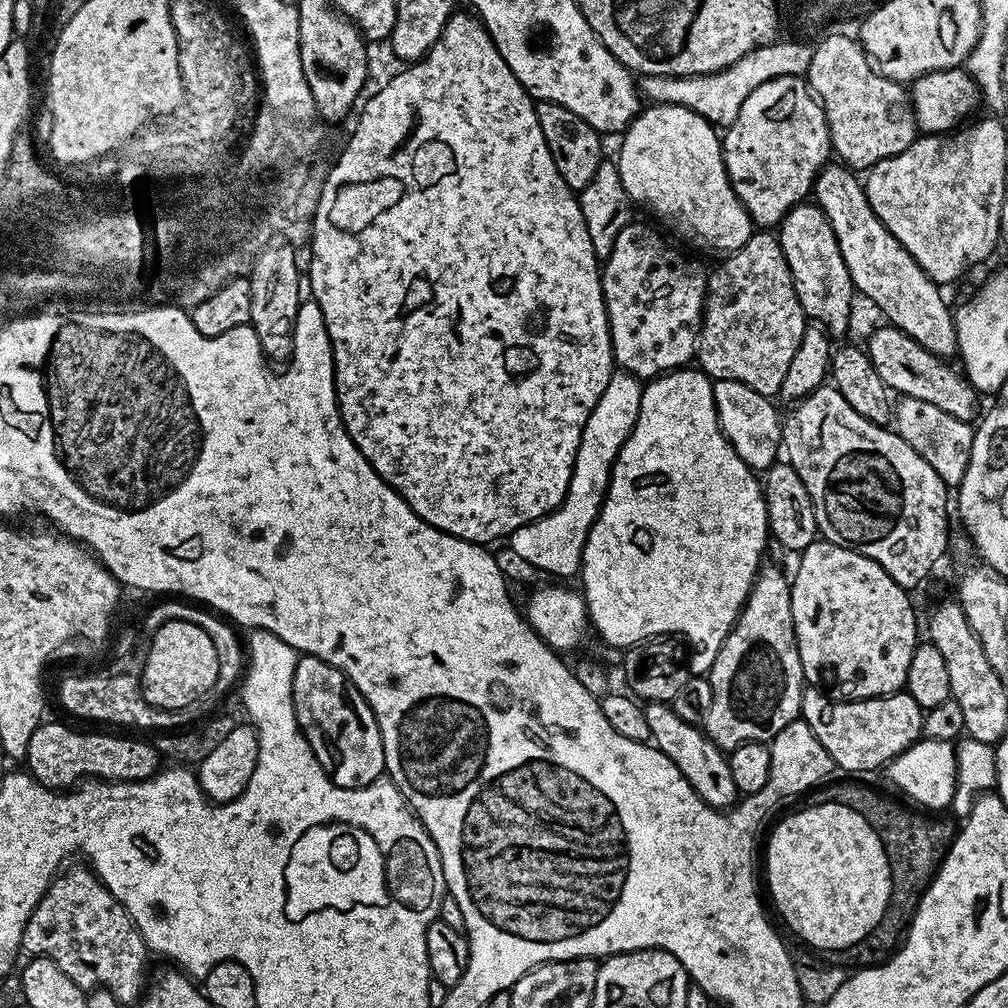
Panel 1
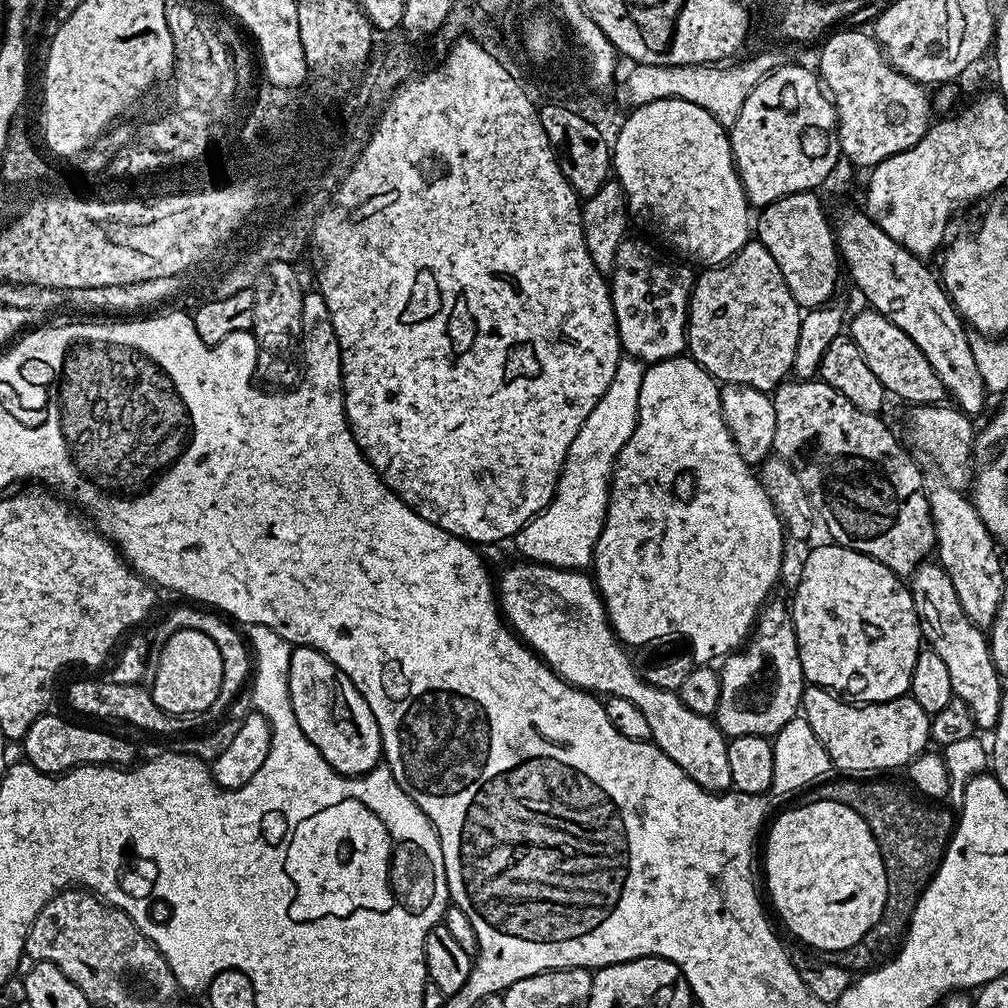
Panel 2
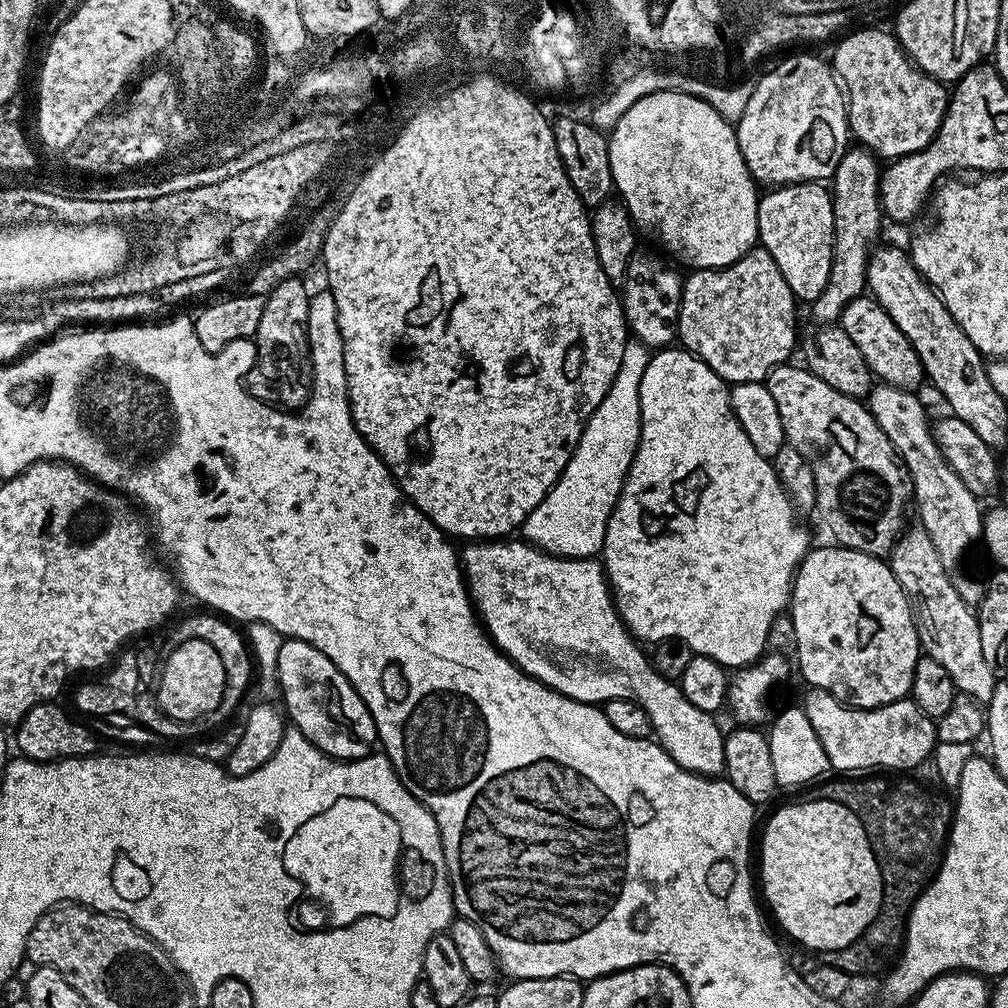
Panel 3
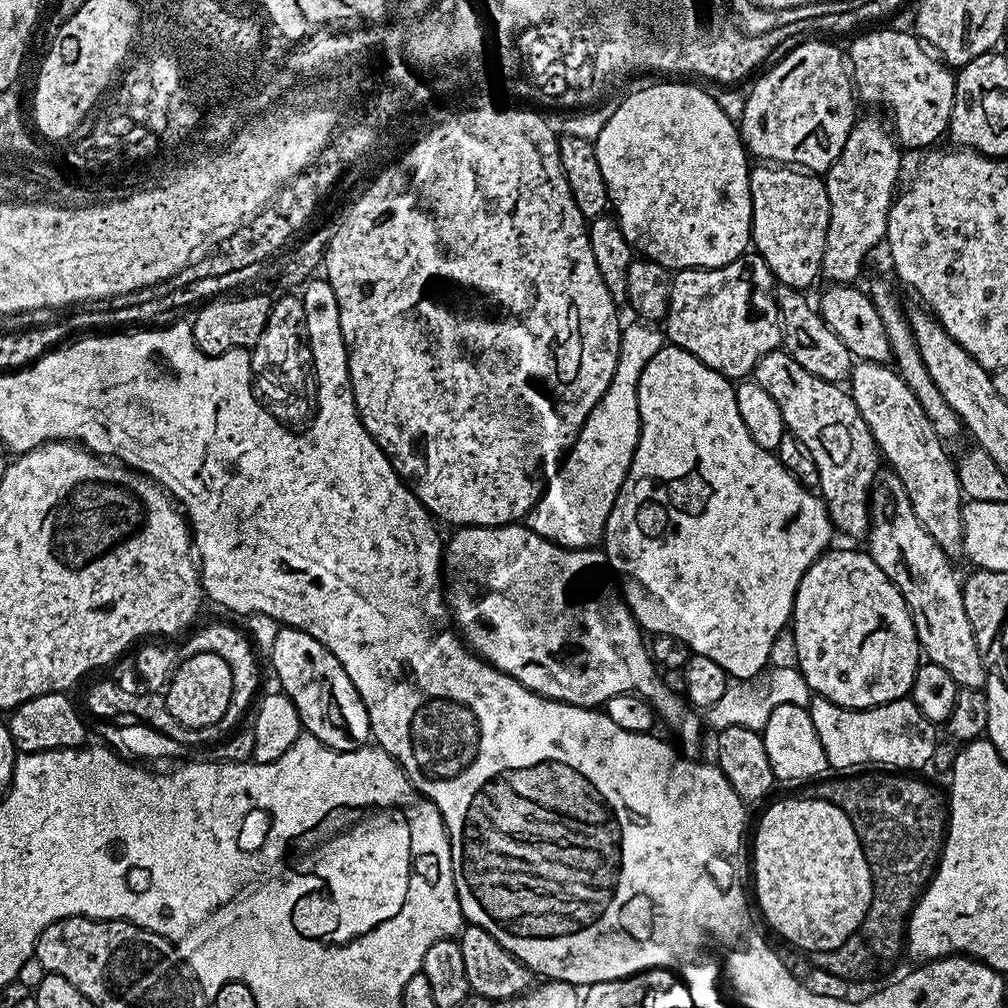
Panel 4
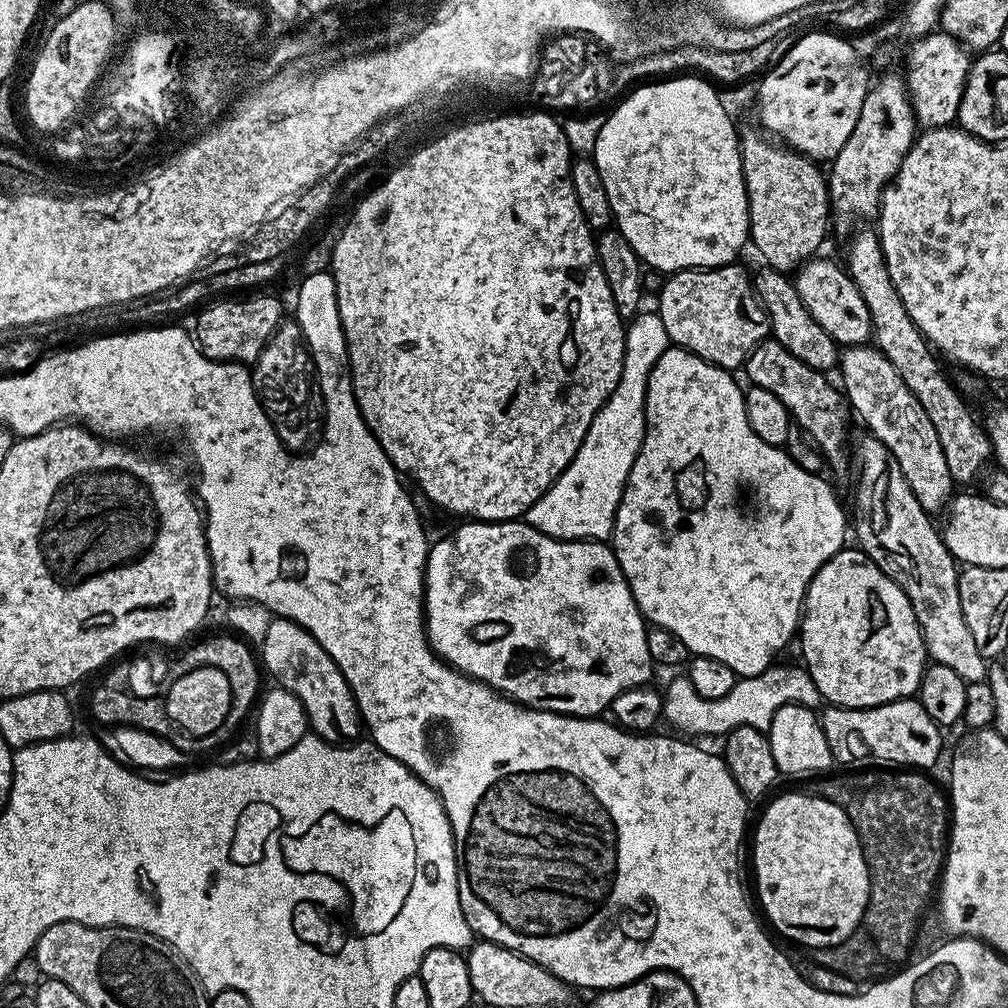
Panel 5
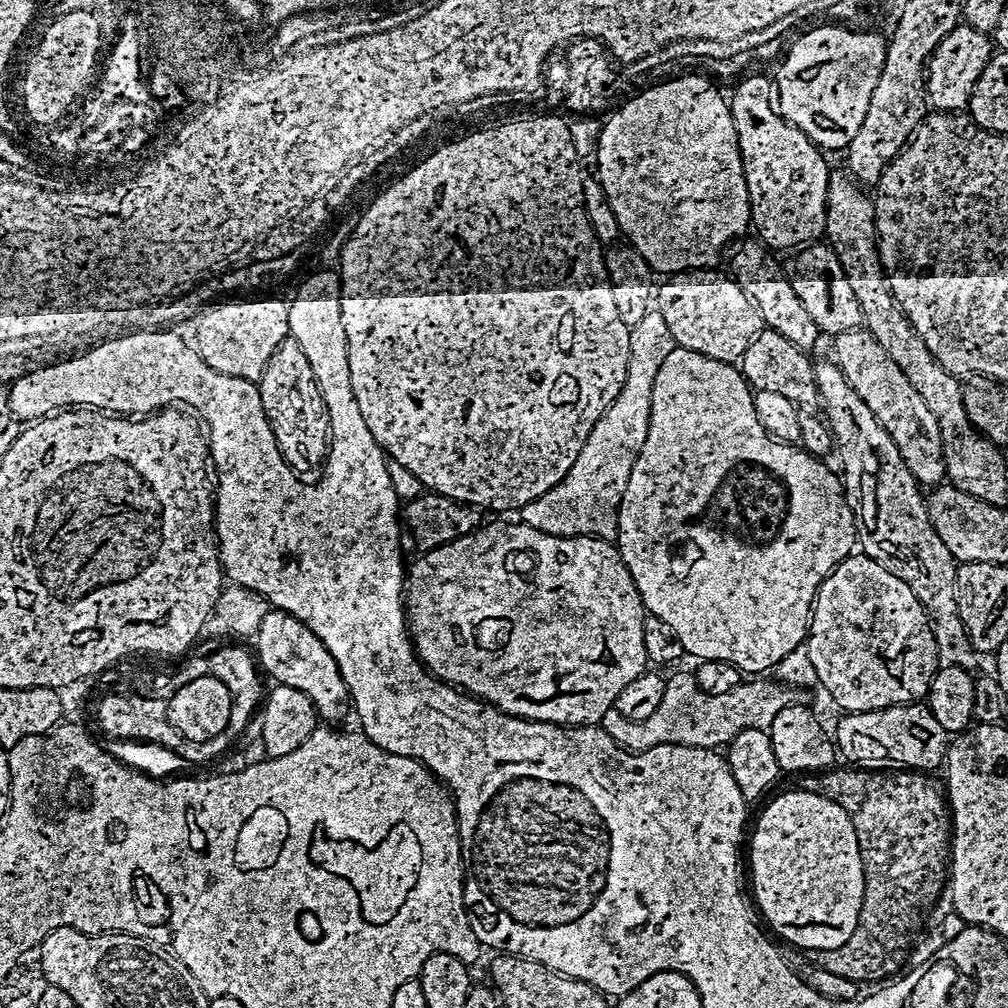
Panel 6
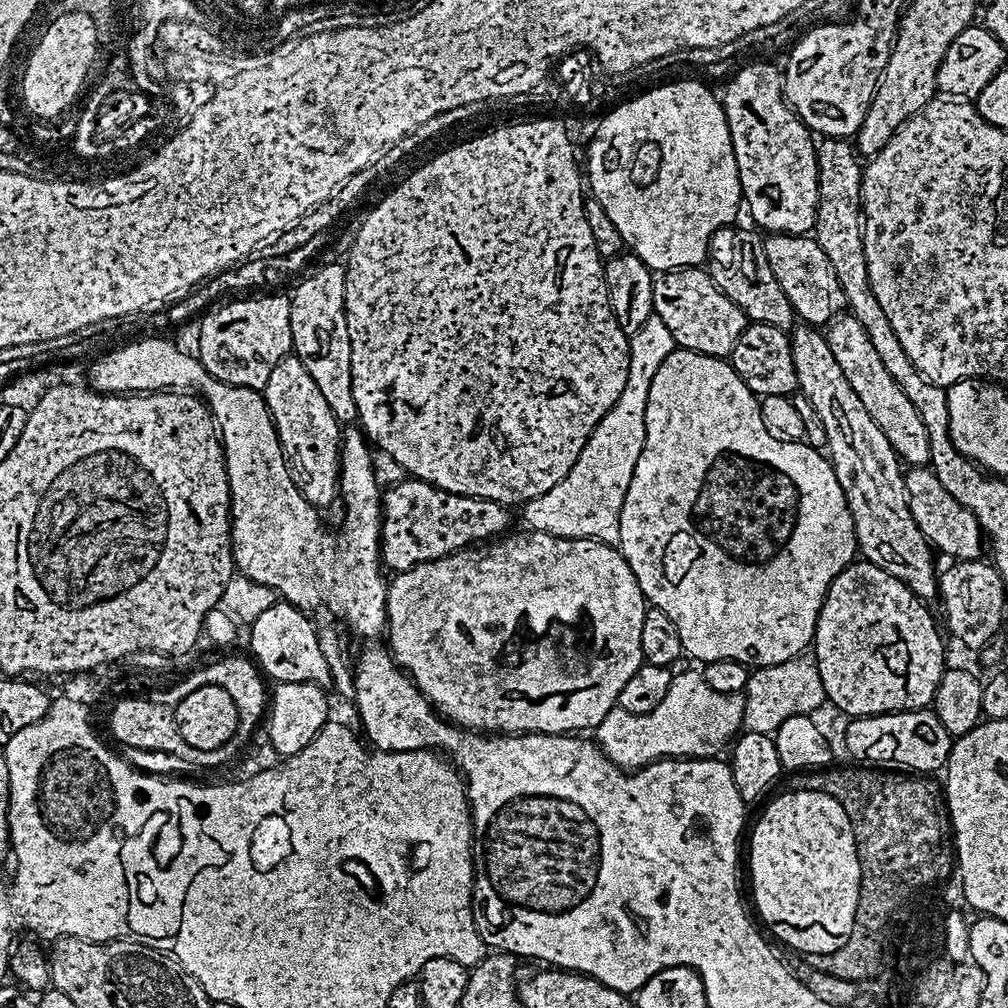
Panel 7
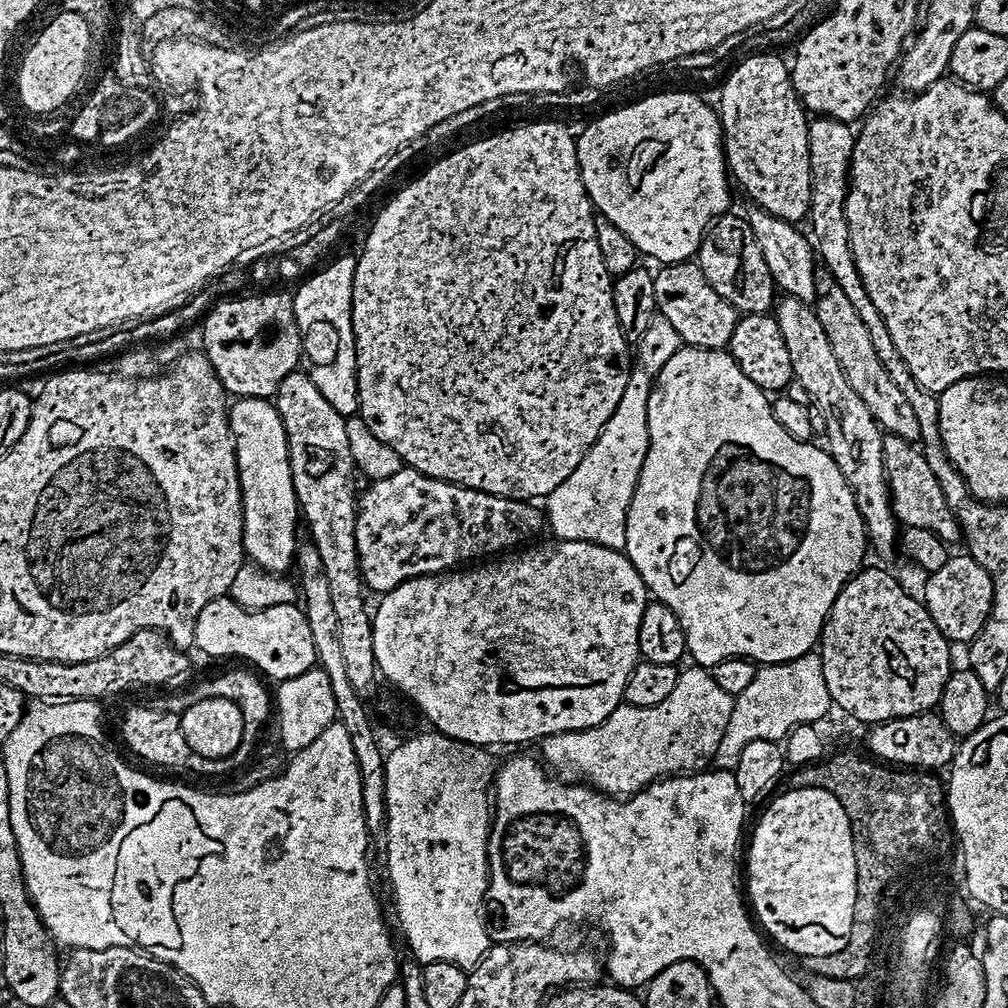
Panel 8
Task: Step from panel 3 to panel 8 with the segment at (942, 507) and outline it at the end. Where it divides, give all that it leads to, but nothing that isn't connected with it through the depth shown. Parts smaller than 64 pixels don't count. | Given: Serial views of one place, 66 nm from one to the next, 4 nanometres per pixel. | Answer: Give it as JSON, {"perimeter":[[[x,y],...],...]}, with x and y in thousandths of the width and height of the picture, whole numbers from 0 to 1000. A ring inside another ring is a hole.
{"perimeter":[[[824,276],[814,277],[808,305],[812,312],[812,319],[815,319],[815,327],[819,327],[819,335],[823,335],[823,343],[827,343],[827,355],[831,355],[831,363],[835,363],[835,371],[839,371],[843,383],[847,383],[847,391],[851,391],[851,395],[855,395],[855,399],[859,399],[863,411],[878,430],[894,433],[902,438],[908,438],[913,432],[913,424],[911,415],[907,415],[907,403],[903,403],[903,399],[899,399],[899,391],[895,391],[895,387],[891,387],[891,383],[885,378],[883,371],[879,371],[875,359],[871,359],[871,351],[867,351],[867,343],[863,340],[863,330],[859,328],[859,319],[855,319],[855,315],[851,315],[851,308],[847,308],[847,304],[843,304],[843,296],[839,296],[839,292],[835,292],[835,284],[831,284]]]}

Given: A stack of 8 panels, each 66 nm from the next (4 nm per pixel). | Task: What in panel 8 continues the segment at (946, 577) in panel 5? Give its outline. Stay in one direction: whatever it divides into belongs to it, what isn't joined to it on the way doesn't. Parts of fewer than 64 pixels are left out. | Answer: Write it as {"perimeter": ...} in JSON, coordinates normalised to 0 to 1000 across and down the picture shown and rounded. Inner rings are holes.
{"perimeter":[[[775,293],[769,299],[768,313],[780,351],[784,351],[787,374],[796,387],[806,393],[809,408],[812,413],[813,408],[817,416],[817,425],[821,428],[820,447],[824,448],[831,466],[835,466],[847,490],[860,535],[864,543],[866,540],[875,551],[881,552],[889,540],[891,517],[886,511],[885,493],[877,466],[875,426],[863,411],[859,399],[847,391],[847,383],[843,383],[839,371],[835,371],[835,363],[831,363],[831,355],[827,355],[827,343],[823,343],[823,335],[819,335],[815,319],[812,319],[809,305],[787,294]]]}

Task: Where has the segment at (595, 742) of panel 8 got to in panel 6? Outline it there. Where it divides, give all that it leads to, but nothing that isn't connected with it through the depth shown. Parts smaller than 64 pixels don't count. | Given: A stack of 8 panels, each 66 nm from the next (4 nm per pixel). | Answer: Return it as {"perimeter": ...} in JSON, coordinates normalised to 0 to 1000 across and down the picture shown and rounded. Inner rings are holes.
{"perimeter":[[[686,666],[671,667],[661,674],[661,688],[653,704],[637,716],[617,712],[608,700],[597,715],[600,726],[609,732],[616,742],[634,744],[648,742],[654,738],[680,738],[693,742],[717,743],[736,724],[741,722],[765,723],[768,712],[780,700],[785,698],[802,698],[803,684],[779,681],[769,674],[742,673],[724,688],[700,688],[692,681]]]}

